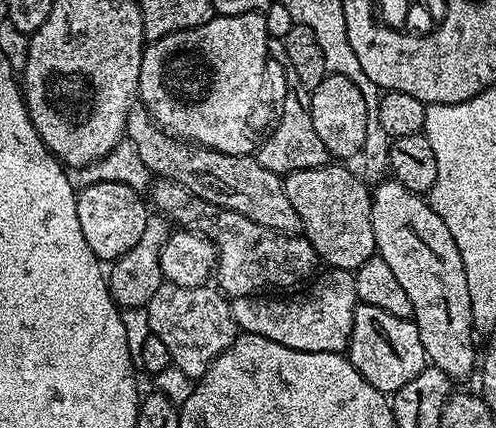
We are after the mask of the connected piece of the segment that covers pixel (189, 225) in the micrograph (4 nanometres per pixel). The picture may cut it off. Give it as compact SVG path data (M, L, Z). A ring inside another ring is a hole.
M157 177L151 183L151 194L151 205L155 209L157 206L160 209L157 211L163 217L171 220L177 227L206 234L216 243L218 269L214 278L219 289L229 299L247 298L261 292L280 292L283 291L280 290L283 286L296 288L313 277L312 269L318 266L318 255L307 238L273 234L270 228L254 224L254 220L246 220L240 214L217 209L208 202L203 202L198 196L191 194L185 186L171 182L169 178Z

